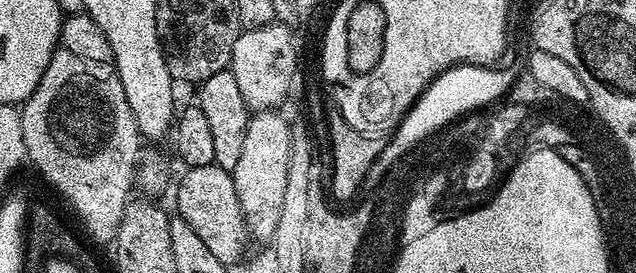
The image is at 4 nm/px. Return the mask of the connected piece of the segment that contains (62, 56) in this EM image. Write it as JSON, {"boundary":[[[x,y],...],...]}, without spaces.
{"boundary":[[[64,47],[58,48],[52,54],[38,88],[20,111],[29,163],[32,162],[43,173],[43,178],[72,206],[89,236],[98,244],[111,245],[130,201],[130,188],[132,190],[134,186],[139,159],[138,148],[142,145],[115,67],[109,62],[85,60]]]}

